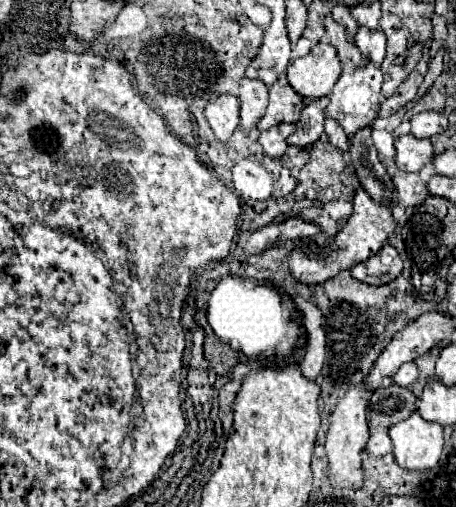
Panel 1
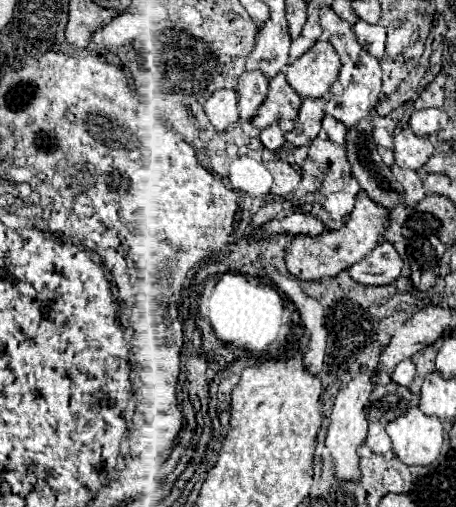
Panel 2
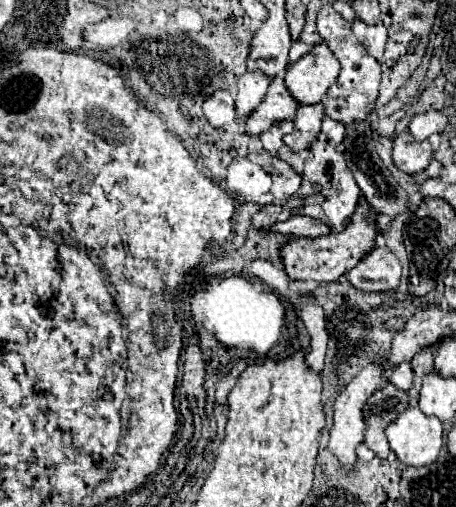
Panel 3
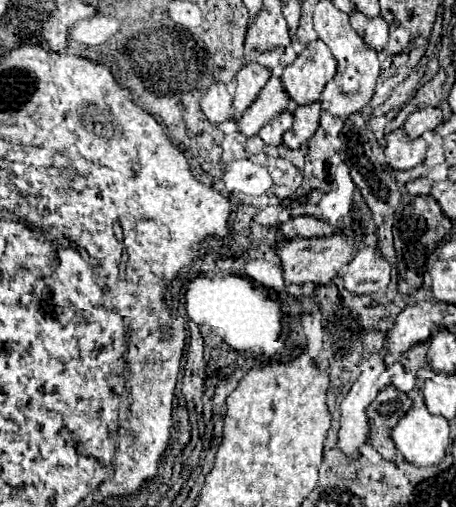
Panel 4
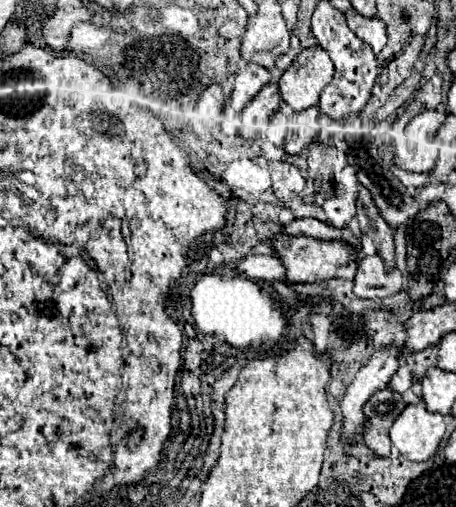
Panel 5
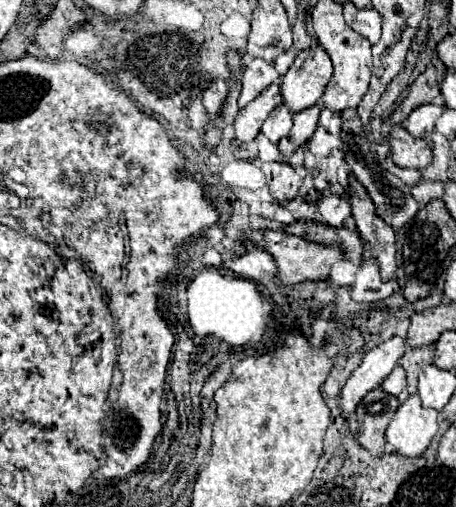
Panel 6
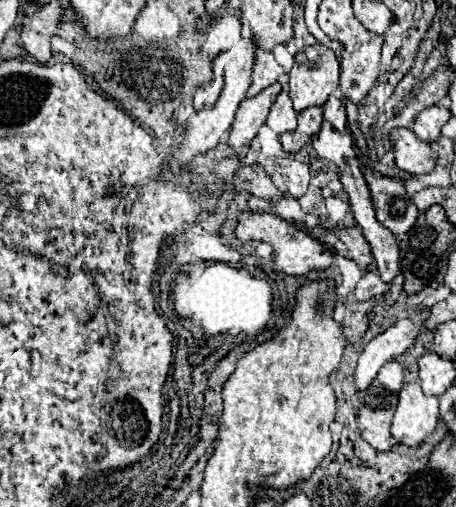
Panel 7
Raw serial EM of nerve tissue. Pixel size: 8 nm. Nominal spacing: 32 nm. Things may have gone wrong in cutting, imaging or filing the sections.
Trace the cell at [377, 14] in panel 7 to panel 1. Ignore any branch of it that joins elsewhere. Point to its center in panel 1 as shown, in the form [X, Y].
[372, 44]

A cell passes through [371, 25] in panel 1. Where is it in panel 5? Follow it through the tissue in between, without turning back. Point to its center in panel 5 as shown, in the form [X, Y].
[364, 0]

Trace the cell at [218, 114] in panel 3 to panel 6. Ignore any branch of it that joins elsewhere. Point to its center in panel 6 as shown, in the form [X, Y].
[213, 99]

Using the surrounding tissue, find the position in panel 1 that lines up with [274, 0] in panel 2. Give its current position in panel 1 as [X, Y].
[274, 3]

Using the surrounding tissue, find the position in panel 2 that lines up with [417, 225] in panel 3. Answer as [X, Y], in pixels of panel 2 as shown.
[417, 222]

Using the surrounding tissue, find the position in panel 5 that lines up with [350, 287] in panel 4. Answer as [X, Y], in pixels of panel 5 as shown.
[359, 287]

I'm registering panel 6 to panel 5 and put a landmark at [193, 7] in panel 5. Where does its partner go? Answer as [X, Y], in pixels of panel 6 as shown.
[200, 2]

